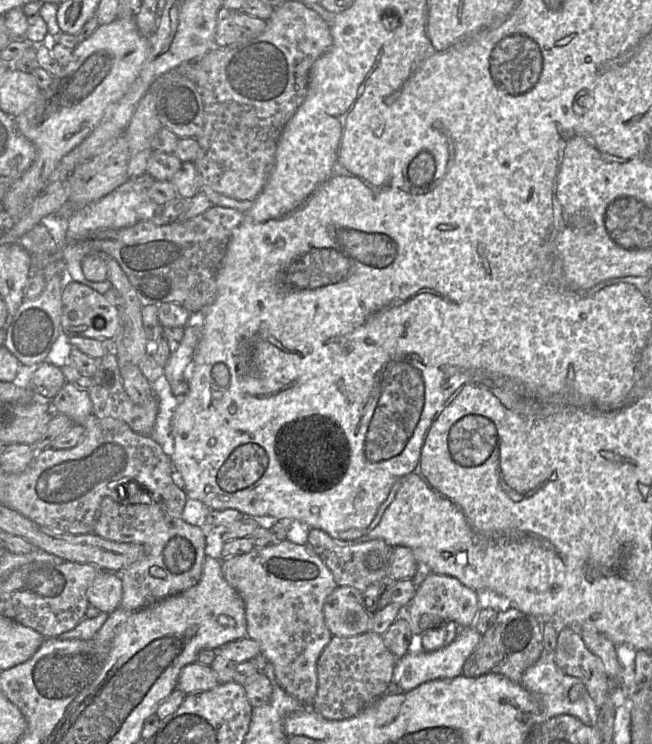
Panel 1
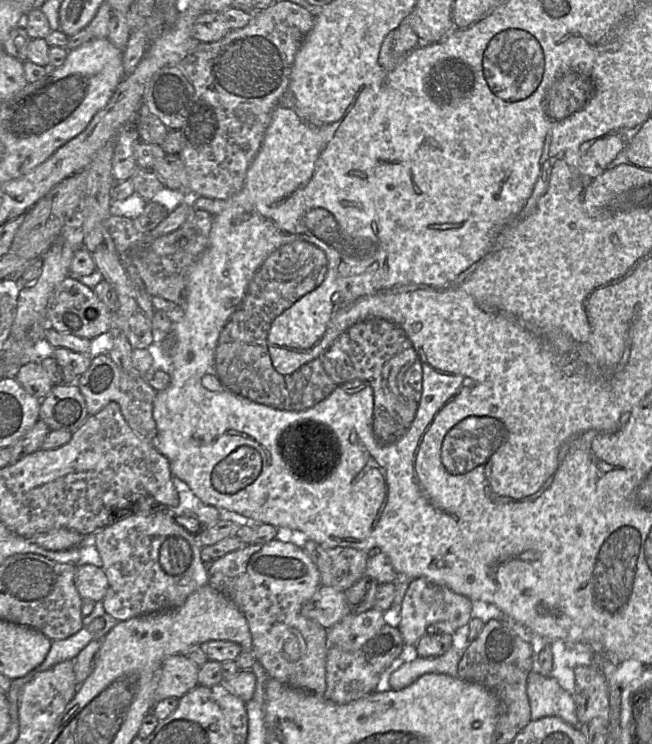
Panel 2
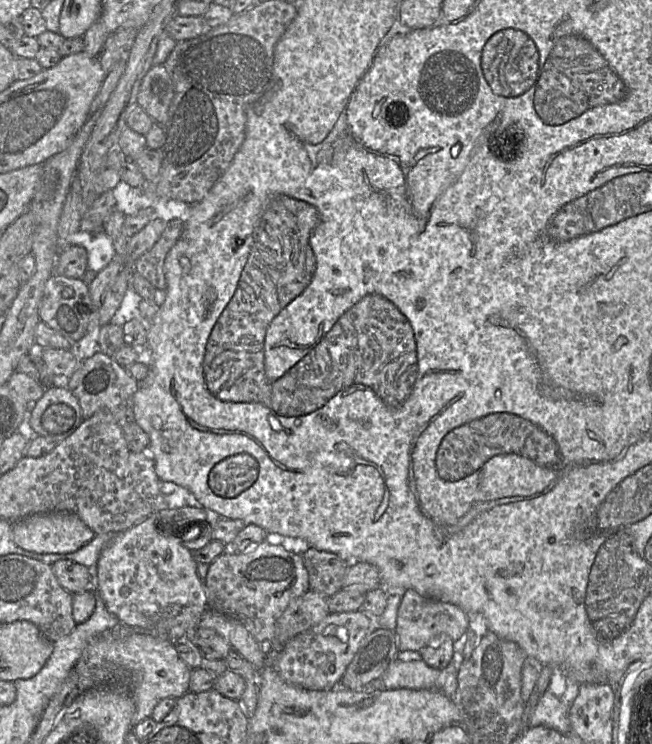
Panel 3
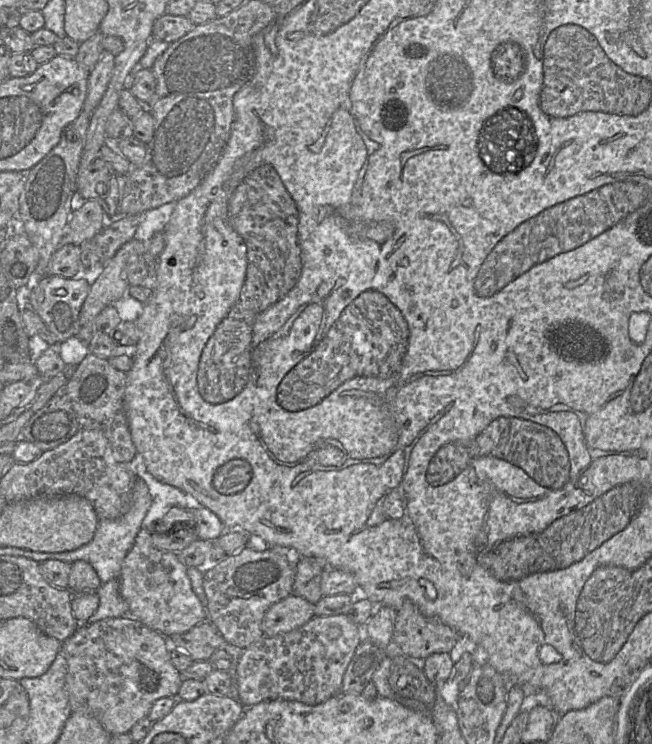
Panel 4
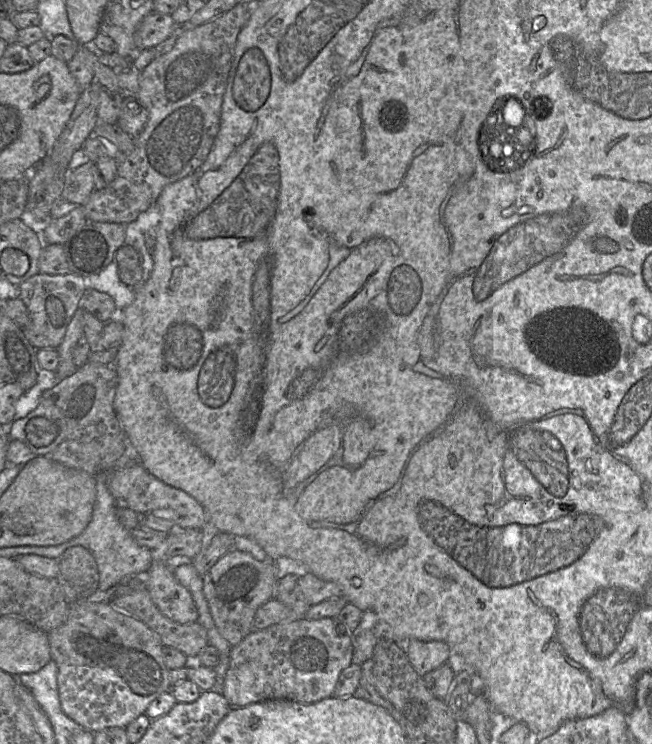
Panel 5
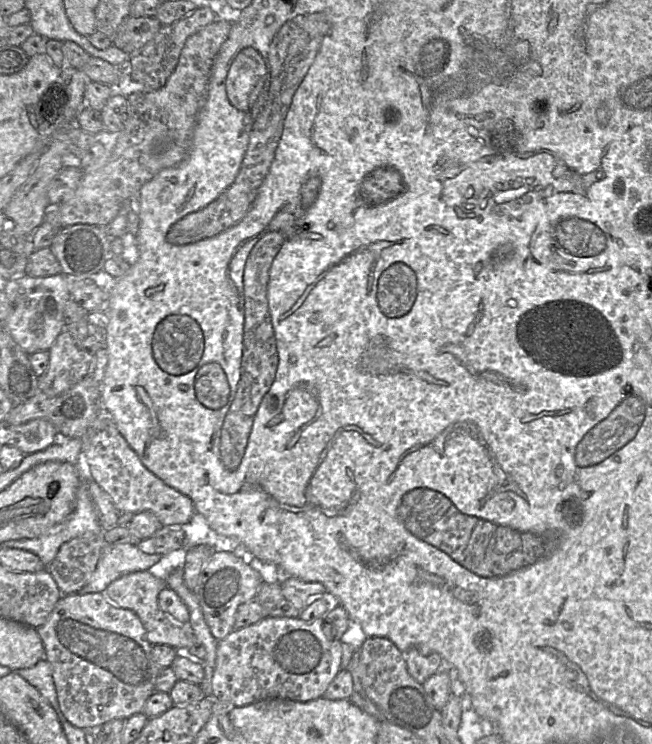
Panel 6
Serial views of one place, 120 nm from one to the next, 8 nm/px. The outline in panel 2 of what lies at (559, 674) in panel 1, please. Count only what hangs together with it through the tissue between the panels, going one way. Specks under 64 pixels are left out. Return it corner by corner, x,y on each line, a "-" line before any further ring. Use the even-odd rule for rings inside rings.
532,670
527,679
527,696
531,720
556,716
569,725
579,728
573,696
564,690
552,676
543,676

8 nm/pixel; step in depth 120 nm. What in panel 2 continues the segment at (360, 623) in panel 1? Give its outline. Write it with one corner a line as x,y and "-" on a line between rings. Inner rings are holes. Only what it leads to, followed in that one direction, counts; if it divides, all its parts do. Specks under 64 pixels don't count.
320,585
313,596
301,607
301,614
325,629
332,627
351,613
345,591

